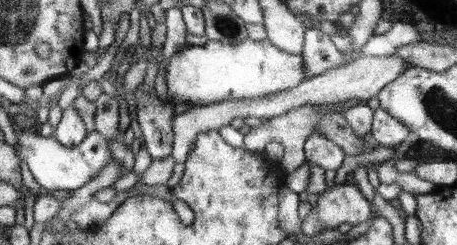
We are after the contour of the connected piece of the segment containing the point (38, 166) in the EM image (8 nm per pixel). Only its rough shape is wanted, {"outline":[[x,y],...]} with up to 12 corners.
{"outline":[[16,129],[19,156],[46,190],[76,190],[111,158],[95,131],[64,147]]}

